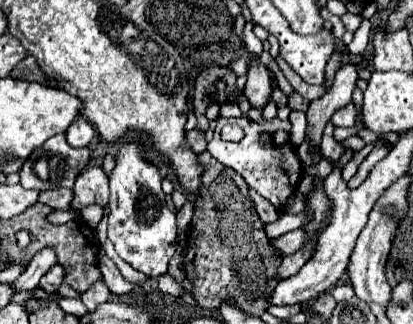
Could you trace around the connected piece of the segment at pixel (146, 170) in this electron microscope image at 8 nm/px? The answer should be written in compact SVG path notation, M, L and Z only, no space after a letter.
M139 139L119 143L109 187L109 239L113 241L115 251L123 261L131 263L133 269L149 277L165 275L167 261L177 247L175 213L167 209L159 167L145 157L145 145Z

